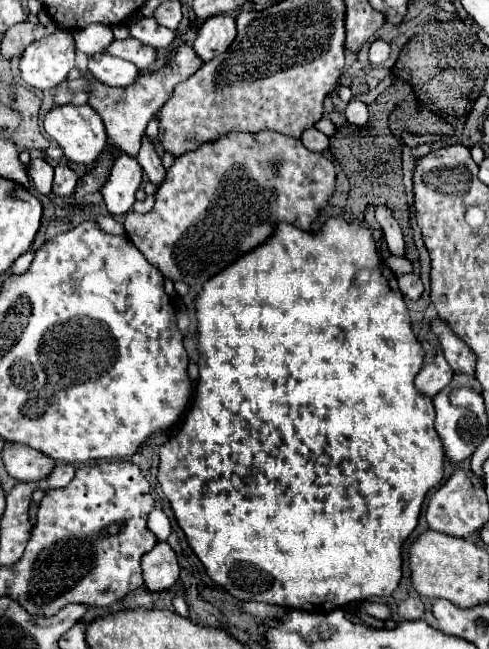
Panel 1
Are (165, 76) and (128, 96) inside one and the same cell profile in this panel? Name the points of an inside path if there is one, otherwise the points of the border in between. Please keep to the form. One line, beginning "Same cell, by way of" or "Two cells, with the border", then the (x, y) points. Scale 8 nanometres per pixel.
Same cell, by way of (145, 95)

